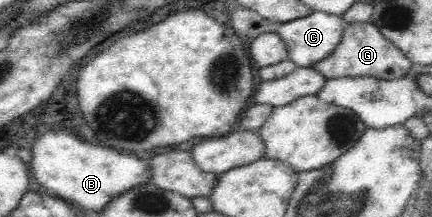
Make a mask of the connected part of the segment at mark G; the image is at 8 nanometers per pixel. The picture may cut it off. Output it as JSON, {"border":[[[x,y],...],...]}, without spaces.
{"border":[[[371,21],[367,23],[349,23],[345,26],[341,41],[325,59],[315,63],[314,67],[326,79],[342,77],[375,77],[377,79],[399,79],[407,75],[412,61],[391,43]]]}

